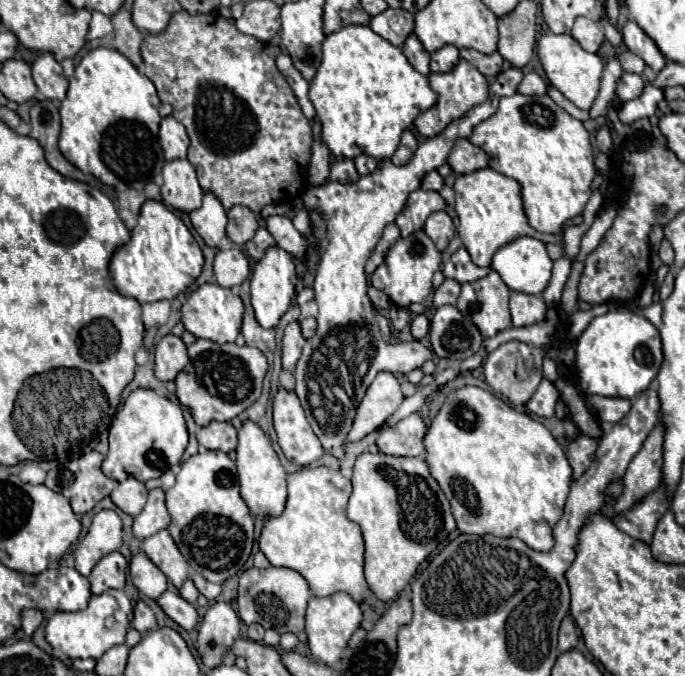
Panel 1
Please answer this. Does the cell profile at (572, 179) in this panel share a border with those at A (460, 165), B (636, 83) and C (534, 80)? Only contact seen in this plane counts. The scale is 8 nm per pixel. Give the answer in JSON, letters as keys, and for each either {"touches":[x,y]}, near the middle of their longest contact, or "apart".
{"A":{"touches":[480,148]},"B":"apart","C":{"touches":[531,95]}}

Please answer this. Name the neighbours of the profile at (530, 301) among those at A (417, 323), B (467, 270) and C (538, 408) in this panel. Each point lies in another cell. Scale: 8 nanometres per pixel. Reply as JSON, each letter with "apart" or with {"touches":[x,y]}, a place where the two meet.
{"A":"apart","B":"apart","C":"apart"}

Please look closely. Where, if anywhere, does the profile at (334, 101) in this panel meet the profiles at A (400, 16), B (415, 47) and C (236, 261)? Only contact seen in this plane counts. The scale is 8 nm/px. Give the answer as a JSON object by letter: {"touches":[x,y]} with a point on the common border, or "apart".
{"A":{"touches":[384,38]},"B":{"touches":[411,64]},"C":"apart"}

